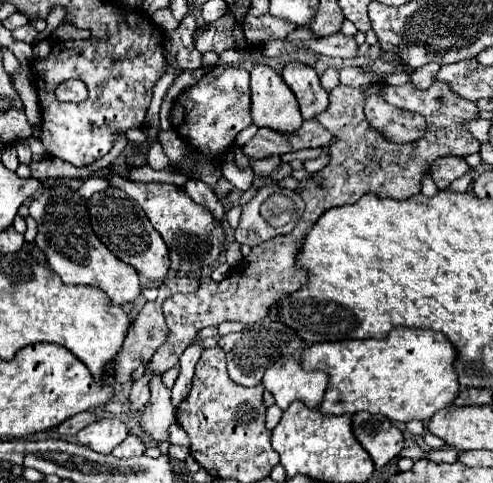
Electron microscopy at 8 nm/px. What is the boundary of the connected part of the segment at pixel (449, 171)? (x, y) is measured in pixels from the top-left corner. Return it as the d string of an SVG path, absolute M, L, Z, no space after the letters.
M441 157L441 159L435 159L429 173L431 173L437 189L447 189L451 181L463 177L469 169L471 167L461 157Z

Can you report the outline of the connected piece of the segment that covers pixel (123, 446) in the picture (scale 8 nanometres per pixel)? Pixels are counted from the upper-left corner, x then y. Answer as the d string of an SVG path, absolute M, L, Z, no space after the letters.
M129 435L123 443L119 443L115 447L113 455L119 459L127 459L127 457L139 457L139 455L143 455L143 451L145 451L145 445L135 435Z

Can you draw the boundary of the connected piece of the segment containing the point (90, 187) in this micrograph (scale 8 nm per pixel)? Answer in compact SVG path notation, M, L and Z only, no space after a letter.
M89 177L85 179L85 183L77 189L77 195L79 197L87 197L87 195L93 195L95 191L105 191L109 189L109 183L105 183L103 177Z

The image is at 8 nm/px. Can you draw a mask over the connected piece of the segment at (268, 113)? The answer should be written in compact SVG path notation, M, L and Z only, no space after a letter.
M255 65L251 71L251 117L257 127L269 127L277 133L293 133L303 123L295 95L289 91L285 81L267 65Z

